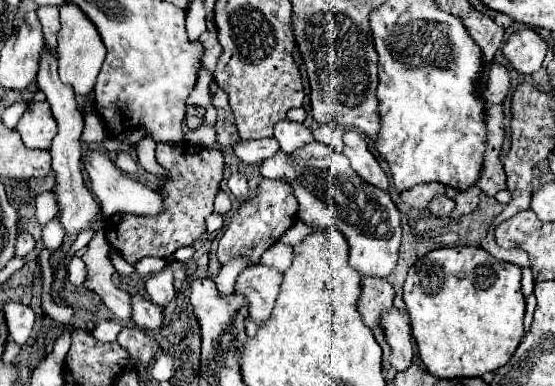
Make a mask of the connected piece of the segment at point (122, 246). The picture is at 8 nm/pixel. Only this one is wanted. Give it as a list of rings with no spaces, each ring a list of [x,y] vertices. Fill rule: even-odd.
[[[188,141],[182,143],[158,143],[156,161],[168,171],[168,177],[158,187],[164,199],[164,207],[158,215],[110,215],[104,229],[106,239],[128,263],[136,263],[142,257],[170,257],[176,249],[192,245],[206,231],[206,217],[214,211],[214,199],[220,191],[224,175],[224,153],[216,147],[208,149]]]

